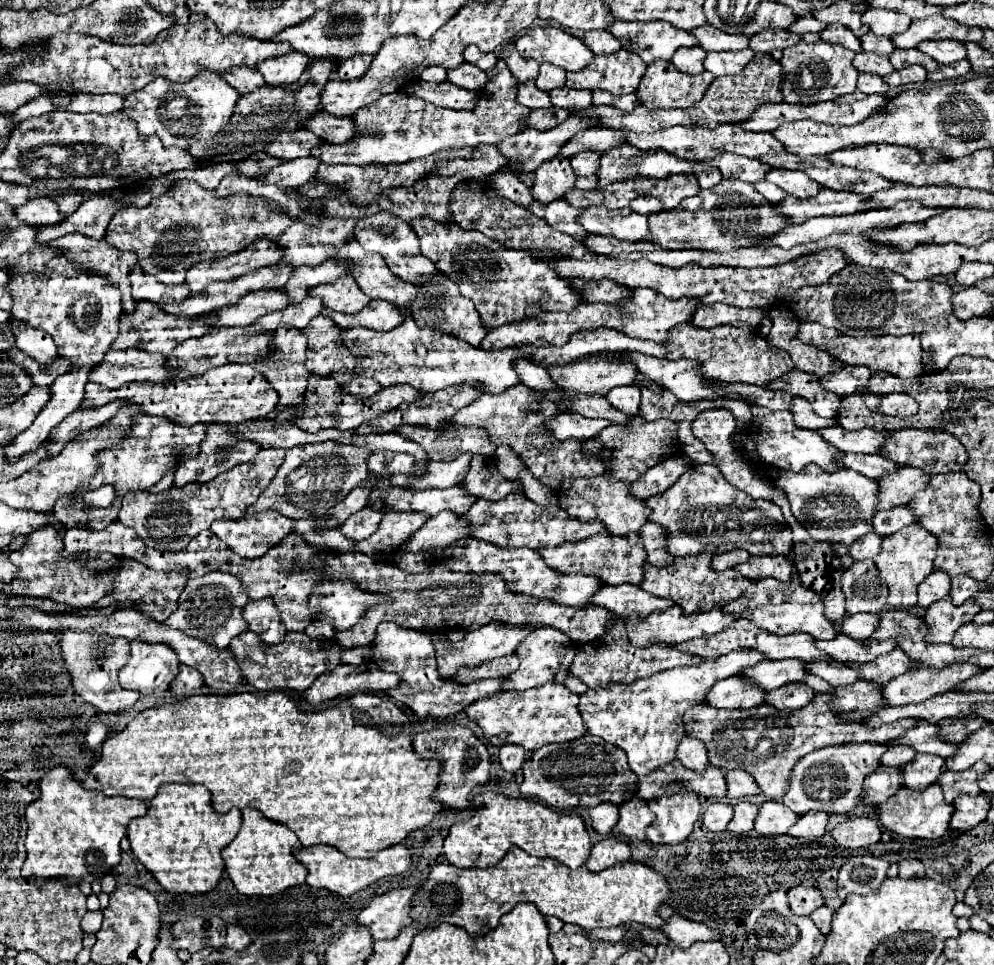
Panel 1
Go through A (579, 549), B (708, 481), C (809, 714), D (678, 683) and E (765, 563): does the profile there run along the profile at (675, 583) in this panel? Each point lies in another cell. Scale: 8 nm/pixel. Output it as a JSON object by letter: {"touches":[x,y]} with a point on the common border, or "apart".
{"A":{"touches":[643,574]},"B":{"touches":[695,554]},"C":"apart","D":"apart","E":{"touches":[743,576]}}

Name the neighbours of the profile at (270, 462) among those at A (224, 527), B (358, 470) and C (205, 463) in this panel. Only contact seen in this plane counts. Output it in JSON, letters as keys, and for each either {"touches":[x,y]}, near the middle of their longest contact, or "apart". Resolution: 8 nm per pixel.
{"A":{"touches":[225,518]},"B":{"touches":[268,484]},"C":{"touches":[217,475]}}

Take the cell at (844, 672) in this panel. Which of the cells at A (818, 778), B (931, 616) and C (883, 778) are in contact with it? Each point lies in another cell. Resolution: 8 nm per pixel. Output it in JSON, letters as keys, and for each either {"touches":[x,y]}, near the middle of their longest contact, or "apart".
{"A":"apart","B":"apart","C":"apart"}

